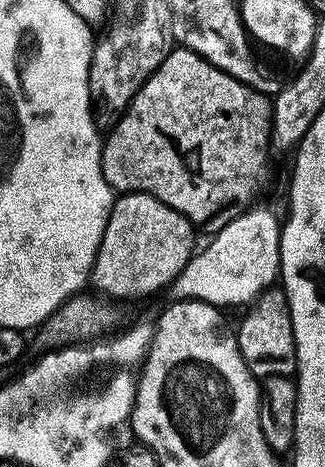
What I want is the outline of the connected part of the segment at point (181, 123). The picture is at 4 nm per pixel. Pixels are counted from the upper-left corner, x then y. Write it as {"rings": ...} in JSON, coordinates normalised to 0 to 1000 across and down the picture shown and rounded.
{"rings":[[[542,99],[520,113],[520,122],[508,122],[508,131],[495,131],[486,148],[455,165],[446,182],[434,182],[434,191],[415,201],[388,238],[363,248],[357,263],[366,266],[332,289],[326,283],[317,298],[317,334],[311,336],[323,388],[338,396],[342,407],[357,413],[443,409],[462,418],[480,418],[508,439],[545,448],[545,456],[557,456],[585,473],[588,484],[615,497],[658,499],[677,495],[692,482],[705,482],[705,473],[717,473],[729,463],[748,458],[794,428],[785,424],[806,413],[809,398],[822,392],[822,373],[834,366],[834,323],[840,325],[834,293],[837,236],[837,214],[812,203],[806,195],[782,195],[766,182],[729,173],[714,161],[668,148],[668,139],[655,139],[637,126],[622,126],[615,118],[594,113],[578,101]]]}

